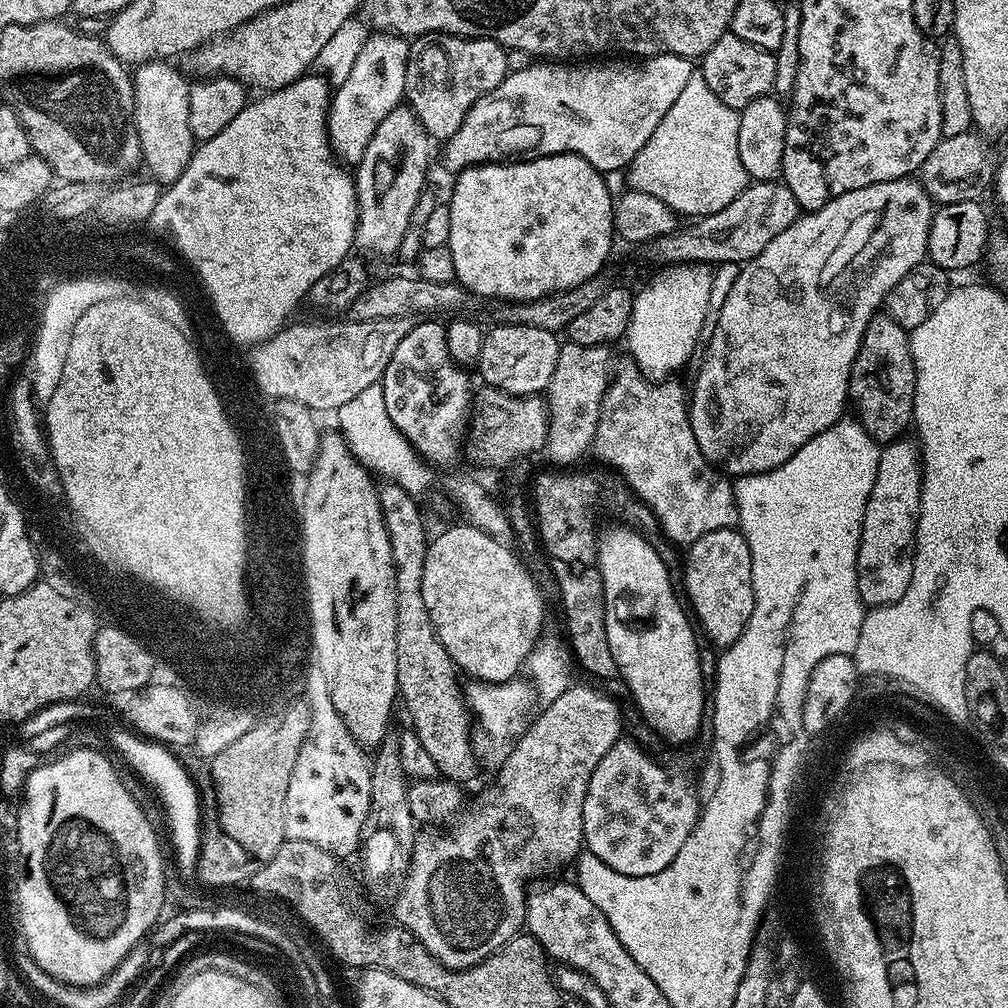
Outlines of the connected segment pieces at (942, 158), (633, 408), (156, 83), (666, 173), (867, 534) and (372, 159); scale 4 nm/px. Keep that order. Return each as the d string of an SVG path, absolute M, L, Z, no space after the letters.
M969 130L943 137L934 150L930 150L926 162L922 162L918 179L928 197L937 205L980 200L987 188L989 191L994 180L994 160L992 164L991 158L984 156L984 143L983 135Z
M627 363L621 368L619 365L613 371L608 392L604 395L604 408L600 411L594 441L594 453L600 459L597 461L613 472L620 473L621 478L636 492L637 498L656 515L663 535L676 546L691 546L699 536L733 527L738 520L733 485L727 475L721 474L708 463L694 438L694 430L688 417L686 388L676 378L659 382L648 380L635 363Z
M163 59L149 60L139 65L132 76L134 122L143 167L149 168L151 179L167 186L174 183L186 170L194 151L190 130L190 80Z
M702 74L692 77L692 83L686 86L682 94L678 94L674 106L670 106L668 115L662 117L654 130L652 138L638 150L638 154L628 165L626 175L633 189L645 192L670 206L673 212L684 218L709 216L734 202L738 194L748 187L750 177L742 166L742 158L738 158L738 122L740 113L737 109L726 106L710 86L706 86L706 78Z
M901 438L885 443L880 449L878 474L866 502L856 559L858 590L868 606L898 602L898 598L906 594L906 586L910 586L922 475L922 460L917 445L913 441L912 444L908 438Z
M407 106L395 108L379 122L362 162L354 170L357 203L354 244L358 250L380 258L397 255L414 204L426 186L430 146L431 137Z

